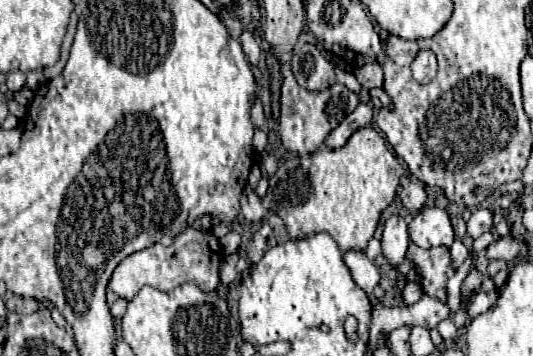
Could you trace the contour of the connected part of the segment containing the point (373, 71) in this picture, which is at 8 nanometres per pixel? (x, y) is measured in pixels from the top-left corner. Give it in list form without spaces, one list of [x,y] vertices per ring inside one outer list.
[[[372,62],[372,64],[364,64],[364,66],[356,68],[356,70],[354,70],[354,76],[356,76],[356,80],[362,84],[364,90],[382,88],[382,84],[384,84],[382,68],[380,68],[380,64],[376,64],[376,62]]]

